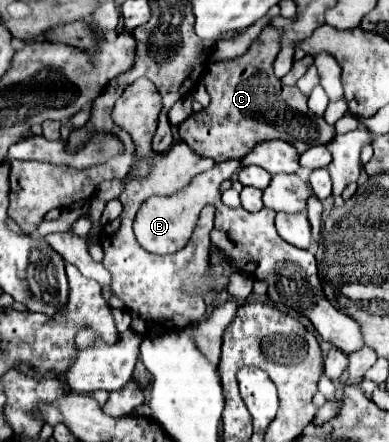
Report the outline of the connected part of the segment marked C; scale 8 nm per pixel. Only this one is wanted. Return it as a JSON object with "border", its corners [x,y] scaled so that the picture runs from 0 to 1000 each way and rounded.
{"border":[[[686,57],[666,75],[661,93],[640,102],[630,124],[609,133],[589,133],[589,138],[537,143],[527,161],[527,197],[532,197],[532,210],[542,215],[542,233],[517,256],[496,256],[481,274],[460,283],[465,314],[481,328],[491,328],[512,351],[542,355],[553,369],[589,364],[589,360],[620,360],[645,337],[645,328],[661,328],[661,319],[692,319],[692,314],[728,314],[748,324],[763,337],[763,346],[784,346],[805,328],[841,328],[856,314],[861,292],[841,283],[835,269],[815,265],[810,256],[794,256],[789,219],[763,197],[738,197],[722,179],[707,174],[702,138],[712,120],[717,120],[717,70]]]}

